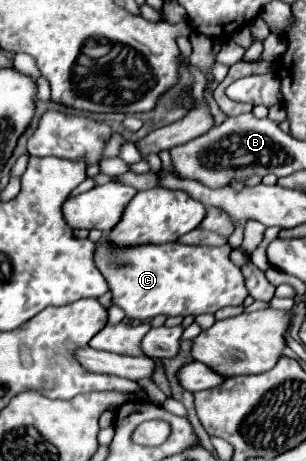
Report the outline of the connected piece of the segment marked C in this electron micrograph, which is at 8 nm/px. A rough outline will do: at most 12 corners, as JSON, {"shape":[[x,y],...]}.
{"shape":[[228,244],[110,248],[94,260],[132,320],[248,296]]}

